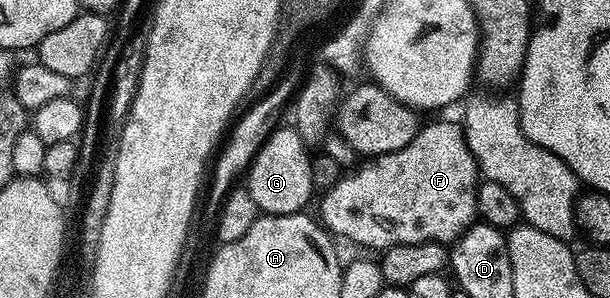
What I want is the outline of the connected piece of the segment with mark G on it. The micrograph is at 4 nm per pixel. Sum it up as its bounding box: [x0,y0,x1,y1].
[246,126,314,216]

